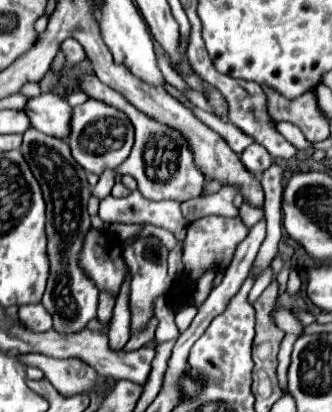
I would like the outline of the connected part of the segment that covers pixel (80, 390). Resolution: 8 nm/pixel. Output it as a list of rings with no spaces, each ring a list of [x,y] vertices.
[[[16,354],[16,358],[24,366],[36,366],[44,372],[44,376],[50,380],[50,384],[62,394],[62,396],[76,396],[76,394],[90,394],[94,386],[98,384],[98,374],[88,364],[68,358],[58,360],[46,354]]]

